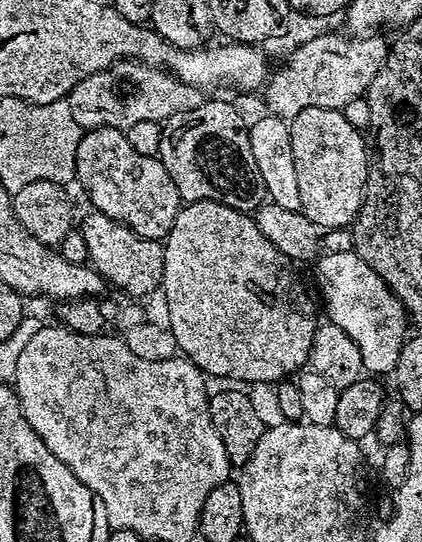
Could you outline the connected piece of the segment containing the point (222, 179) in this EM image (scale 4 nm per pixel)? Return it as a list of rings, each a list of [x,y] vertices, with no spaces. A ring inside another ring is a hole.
[[[221,99],[202,101],[195,109],[182,115],[171,117],[167,121],[167,134],[164,136],[159,156],[167,173],[175,181],[182,200],[190,203],[222,203],[236,211],[256,212],[267,196],[263,185],[263,173],[255,163],[255,152],[251,149],[249,136],[250,124],[245,123],[241,111],[233,103],[224,103]]]

